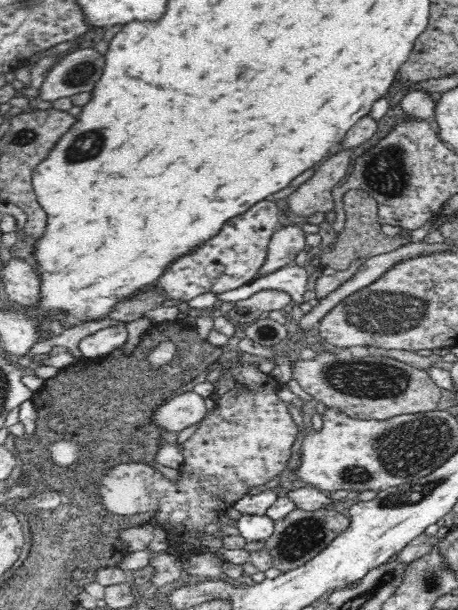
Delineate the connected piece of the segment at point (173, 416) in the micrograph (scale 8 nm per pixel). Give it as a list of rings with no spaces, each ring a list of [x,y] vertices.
[[[192,390],[159,406],[153,415],[153,420],[160,430],[180,433],[184,429],[198,424],[206,417],[207,410],[204,397],[200,397],[198,393]]]

